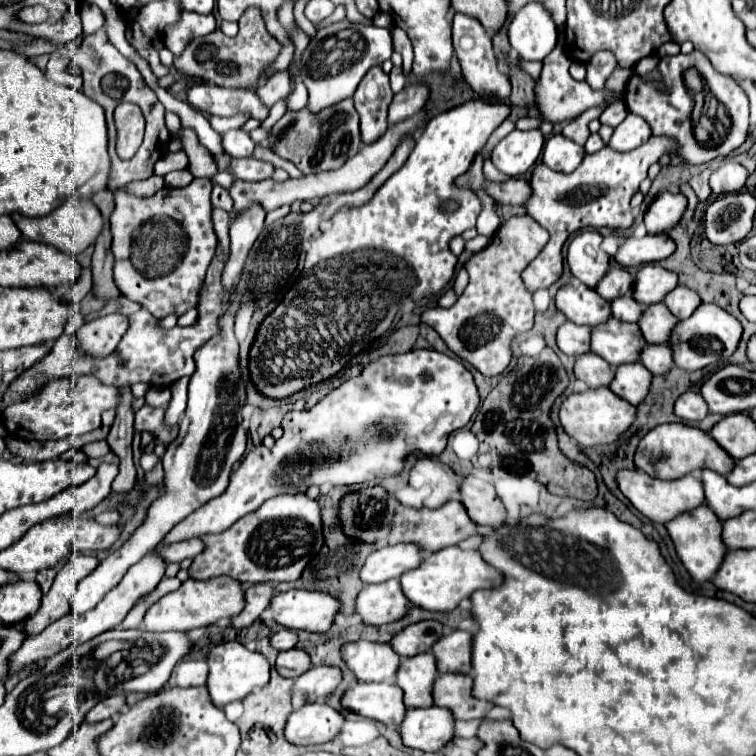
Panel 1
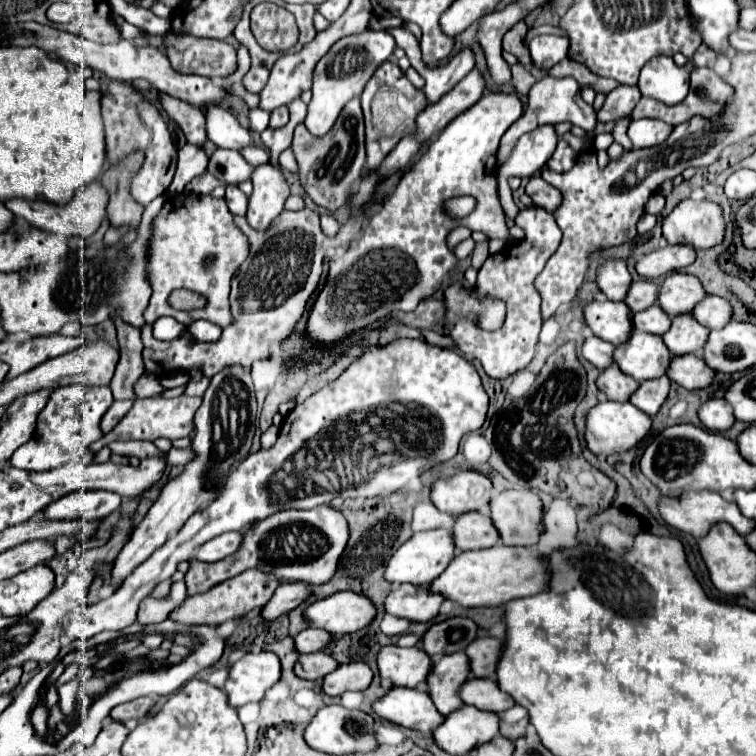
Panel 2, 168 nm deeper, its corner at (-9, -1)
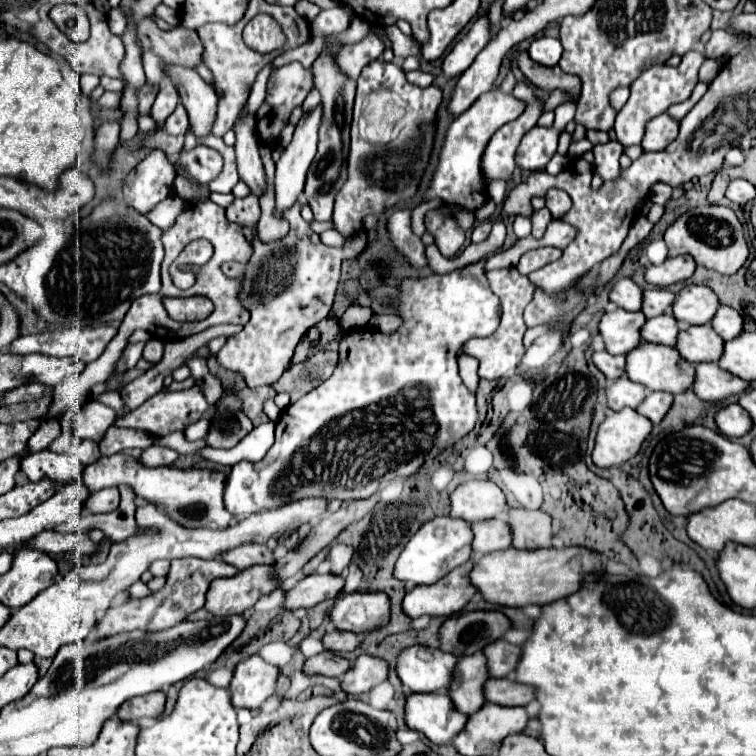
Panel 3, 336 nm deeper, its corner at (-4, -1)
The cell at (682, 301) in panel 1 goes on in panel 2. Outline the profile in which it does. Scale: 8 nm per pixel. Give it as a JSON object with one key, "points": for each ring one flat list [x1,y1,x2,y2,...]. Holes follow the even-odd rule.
{"points":[[708,294,702,302,698,302,698,306,694,306,692,316,702,326,714,330,714,328,722,328,732,318,732,306,728,300]]}

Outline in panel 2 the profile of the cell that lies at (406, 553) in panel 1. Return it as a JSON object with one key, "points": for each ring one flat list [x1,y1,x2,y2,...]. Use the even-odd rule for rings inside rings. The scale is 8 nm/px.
{"points":[[436,528,436,530,426,530,426,532,416,532,408,542,404,542,394,556,390,558,386,570,384,570,384,578,392,584,402,584,402,582,410,582,414,586,428,586,428,582,432,582,434,578,438,578,446,566,450,564,450,560,454,558,454,542,450,536,450,530,444,528]]}

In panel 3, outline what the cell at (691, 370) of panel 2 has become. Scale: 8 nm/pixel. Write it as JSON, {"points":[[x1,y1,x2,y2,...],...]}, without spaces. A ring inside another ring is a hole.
{"points":[[713,362,697,364,693,392,705,402,719,402,729,396,737,396,747,390,747,386,749,382,737,378,735,374,729,374,727,370,721,370,721,366]]}

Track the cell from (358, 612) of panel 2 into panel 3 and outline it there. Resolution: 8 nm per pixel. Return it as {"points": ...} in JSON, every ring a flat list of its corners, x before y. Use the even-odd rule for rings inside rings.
{"points":[[381,592,347,594,329,610,329,618,337,630,349,630,357,634,385,626,389,622,389,616,389,596]]}

